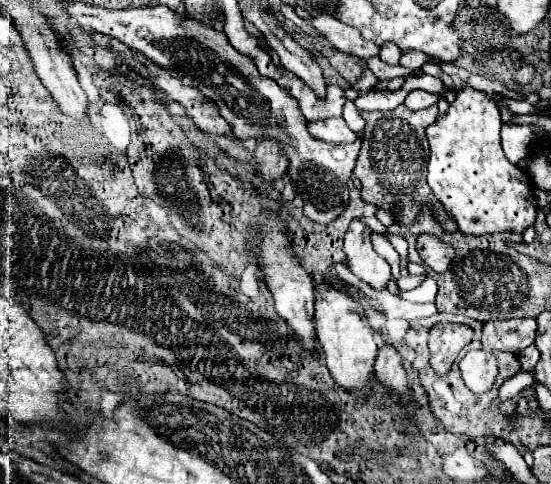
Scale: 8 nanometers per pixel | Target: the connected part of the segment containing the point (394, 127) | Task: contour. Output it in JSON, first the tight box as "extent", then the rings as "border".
{"extent":[354,104,458,232],"border":[[[400,104],[396,110],[392,112],[360,112],[362,118],[366,120],[366,132],[362,138],[362,150],[358,154],[358,162],[354,168],[354,176],[360,180],[362,184],[362,200],[366,204],[376,206],[378,210],[388,210],[394,216],[394,222],[398,224],[408,224],[416,220],[416,210],[422,210],[424,206],[432,206],[432,214],[436,214],[436,218],[440,218],[440,224],[444,226],[446,232],[454,232],[458,230],[454,220],[442,210],[442,206],[438,204],[438,200],[434,198],[428,182],[426,182],[426,164],[428,164],[428,140],[426,140],[426,126],[430,126],[432,122],[436,122],[438,118],[438,106],[430,106],[424,110],[410,110],[404,104]]]}

